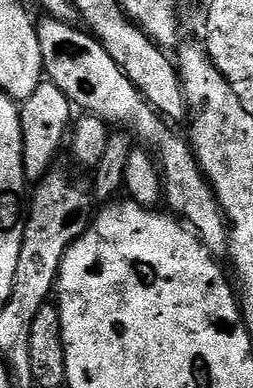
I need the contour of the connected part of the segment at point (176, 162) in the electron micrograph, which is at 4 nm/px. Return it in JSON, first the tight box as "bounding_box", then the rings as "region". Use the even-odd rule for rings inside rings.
{"bounding_box":[37,16,228,255],"region":[[[46,16],[43,19],[43,22],[37,23],[37,28],[45,77],[52,84],[56,84],[56,88],[60,88],[60,92],[64,92],[64,96],[68,96],[70,103],[79,111],[95,114],[107,124],[113,124],[136,138],[138,134],[139,140],[142,141],[139,143],[153,147],[162,171],[165,205],[170,205],[171,207],[167,207],[177,217],[197,230],[198,239],[211,254],[225,255],[228,229],[226,217],[218,207],[214,189],[210,187],[210,182],[203,176],[198,161],[194,159],[194,151],[191,150],[189,141],[183,135],[181,138],[169,130],[171,127],[167,119],[142,97],[132,80],[124,76],[116,60],[108,56],[102,43],[93,34],[85,29],[77,30],[76,27],[70,26],[74,24],[61,18]]]}

